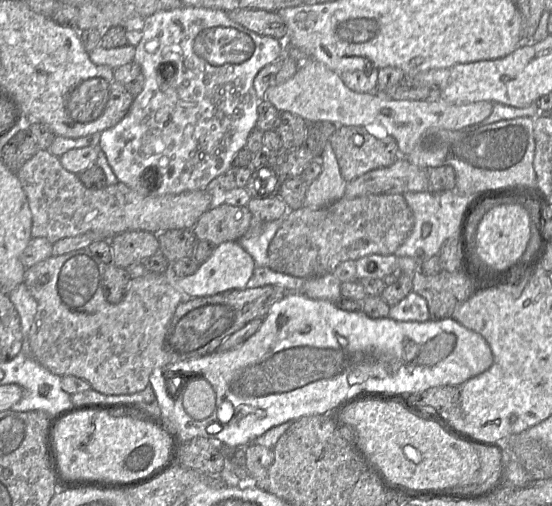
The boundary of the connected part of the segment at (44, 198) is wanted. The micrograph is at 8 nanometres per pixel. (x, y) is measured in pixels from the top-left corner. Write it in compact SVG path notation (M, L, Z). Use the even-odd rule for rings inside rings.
M40 149L16 173L28 199L32 213L32 238L55 242L88 232L105 239L125 231L148 231L154 234L174 229L192 229L212 202L208 190L186 191L179 194L151 197L142 195L122 182L102 189L90 189L78 176L67 171L59 157Z

